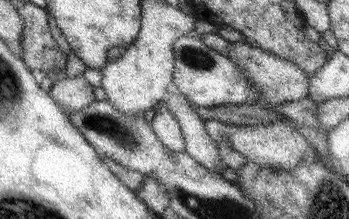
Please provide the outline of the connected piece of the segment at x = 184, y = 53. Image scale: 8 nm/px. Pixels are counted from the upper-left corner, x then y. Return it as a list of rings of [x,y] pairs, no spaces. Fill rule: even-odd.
[[[185,35],[172,44],[174,68],[171,88],[199,107],[259,102],[260,93],[250,87],[240,69],[223,54],[208,49],[199,37]]]

